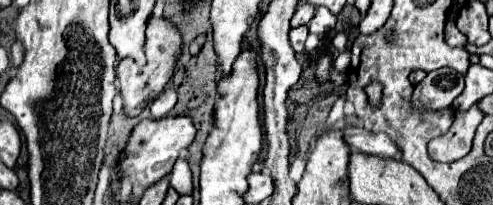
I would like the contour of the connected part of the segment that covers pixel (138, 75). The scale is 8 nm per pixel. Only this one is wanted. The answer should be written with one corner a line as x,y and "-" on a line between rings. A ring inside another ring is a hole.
152,18
148,22
148,30
146,30
144,52
146,52
144,66
138,66
132,58
124,58
124,60
120,60
120,64
116,68
116,72
118,72
116,84
118,84
120,94
124,96
124,108
126,108
128,116
138,116
148,106
148,102
152,102
164,90
164,86
172,78
172,74
176,70
176,62
182,52
182,34
176,28
176,24
172,24
166,18

